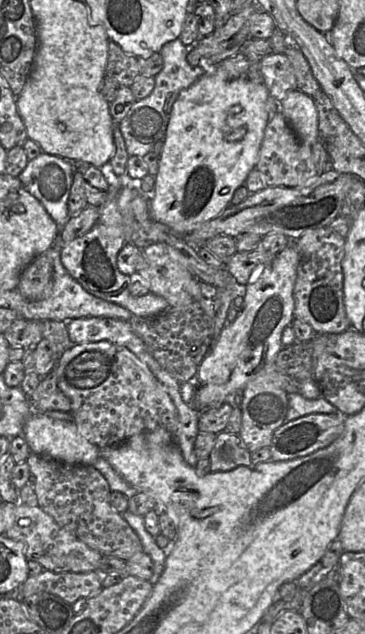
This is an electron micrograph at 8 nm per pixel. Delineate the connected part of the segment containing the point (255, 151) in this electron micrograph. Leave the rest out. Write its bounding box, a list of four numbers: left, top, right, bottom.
[145,64,270,235]

